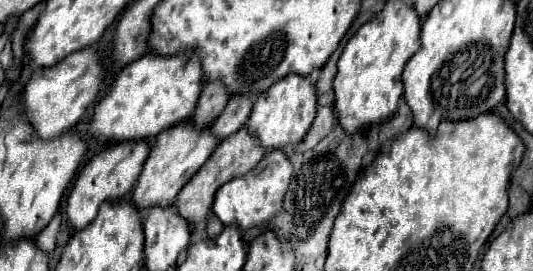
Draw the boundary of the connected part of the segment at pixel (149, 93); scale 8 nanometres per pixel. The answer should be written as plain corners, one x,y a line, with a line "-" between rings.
144,54
136,62
124,66
112,82
106,96
96,104
90,122
90,134
98,140
146,140
156,138
162,130
192,118
196,100
202,92
200,60
190,56
156,56

